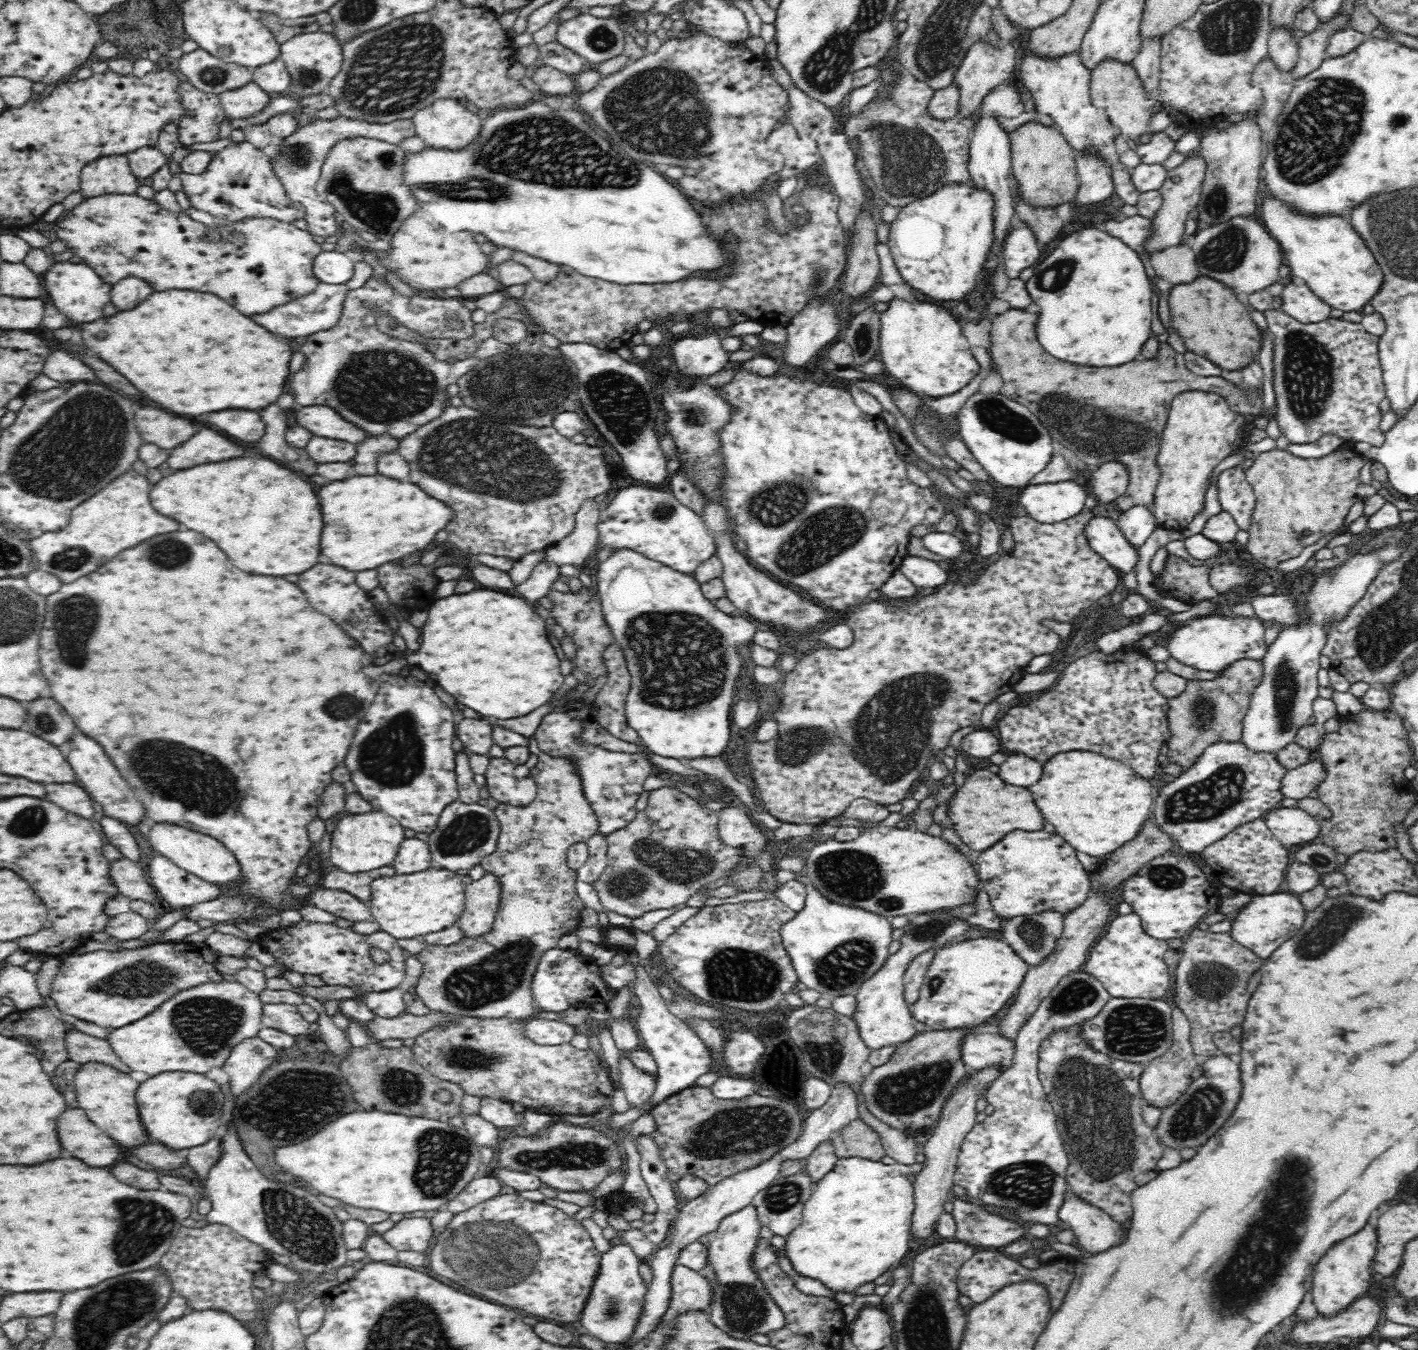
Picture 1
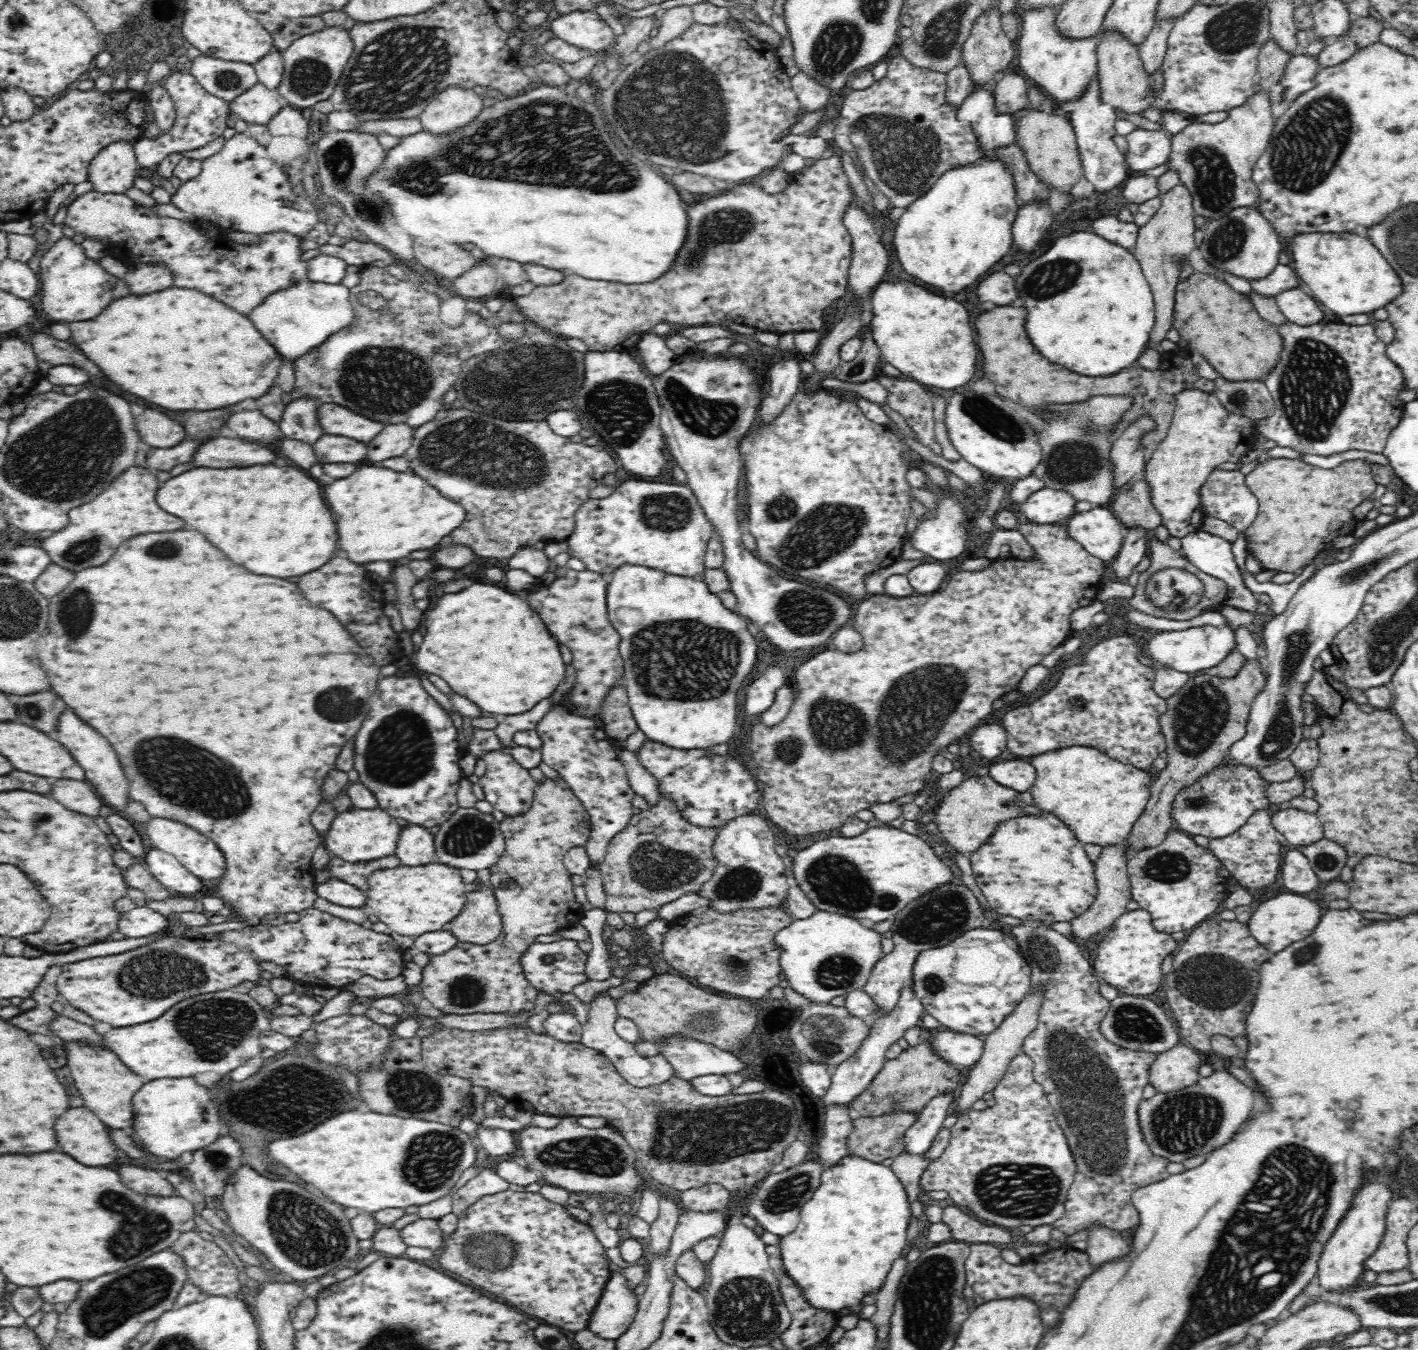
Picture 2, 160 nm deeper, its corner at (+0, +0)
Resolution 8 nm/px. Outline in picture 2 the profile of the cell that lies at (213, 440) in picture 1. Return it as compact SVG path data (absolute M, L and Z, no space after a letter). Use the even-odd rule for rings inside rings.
M212 438L200 446L194 454L196 466L254 466L254 464L274 464L278 456L262 444L254 444L242 438Z

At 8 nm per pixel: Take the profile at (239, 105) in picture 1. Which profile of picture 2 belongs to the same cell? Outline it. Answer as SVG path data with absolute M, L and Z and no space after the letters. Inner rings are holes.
M261 83L252 86L240 98L229 104L235 118L261 125L267 125L282 108L288 106L288 101L277 89L266 89Z

